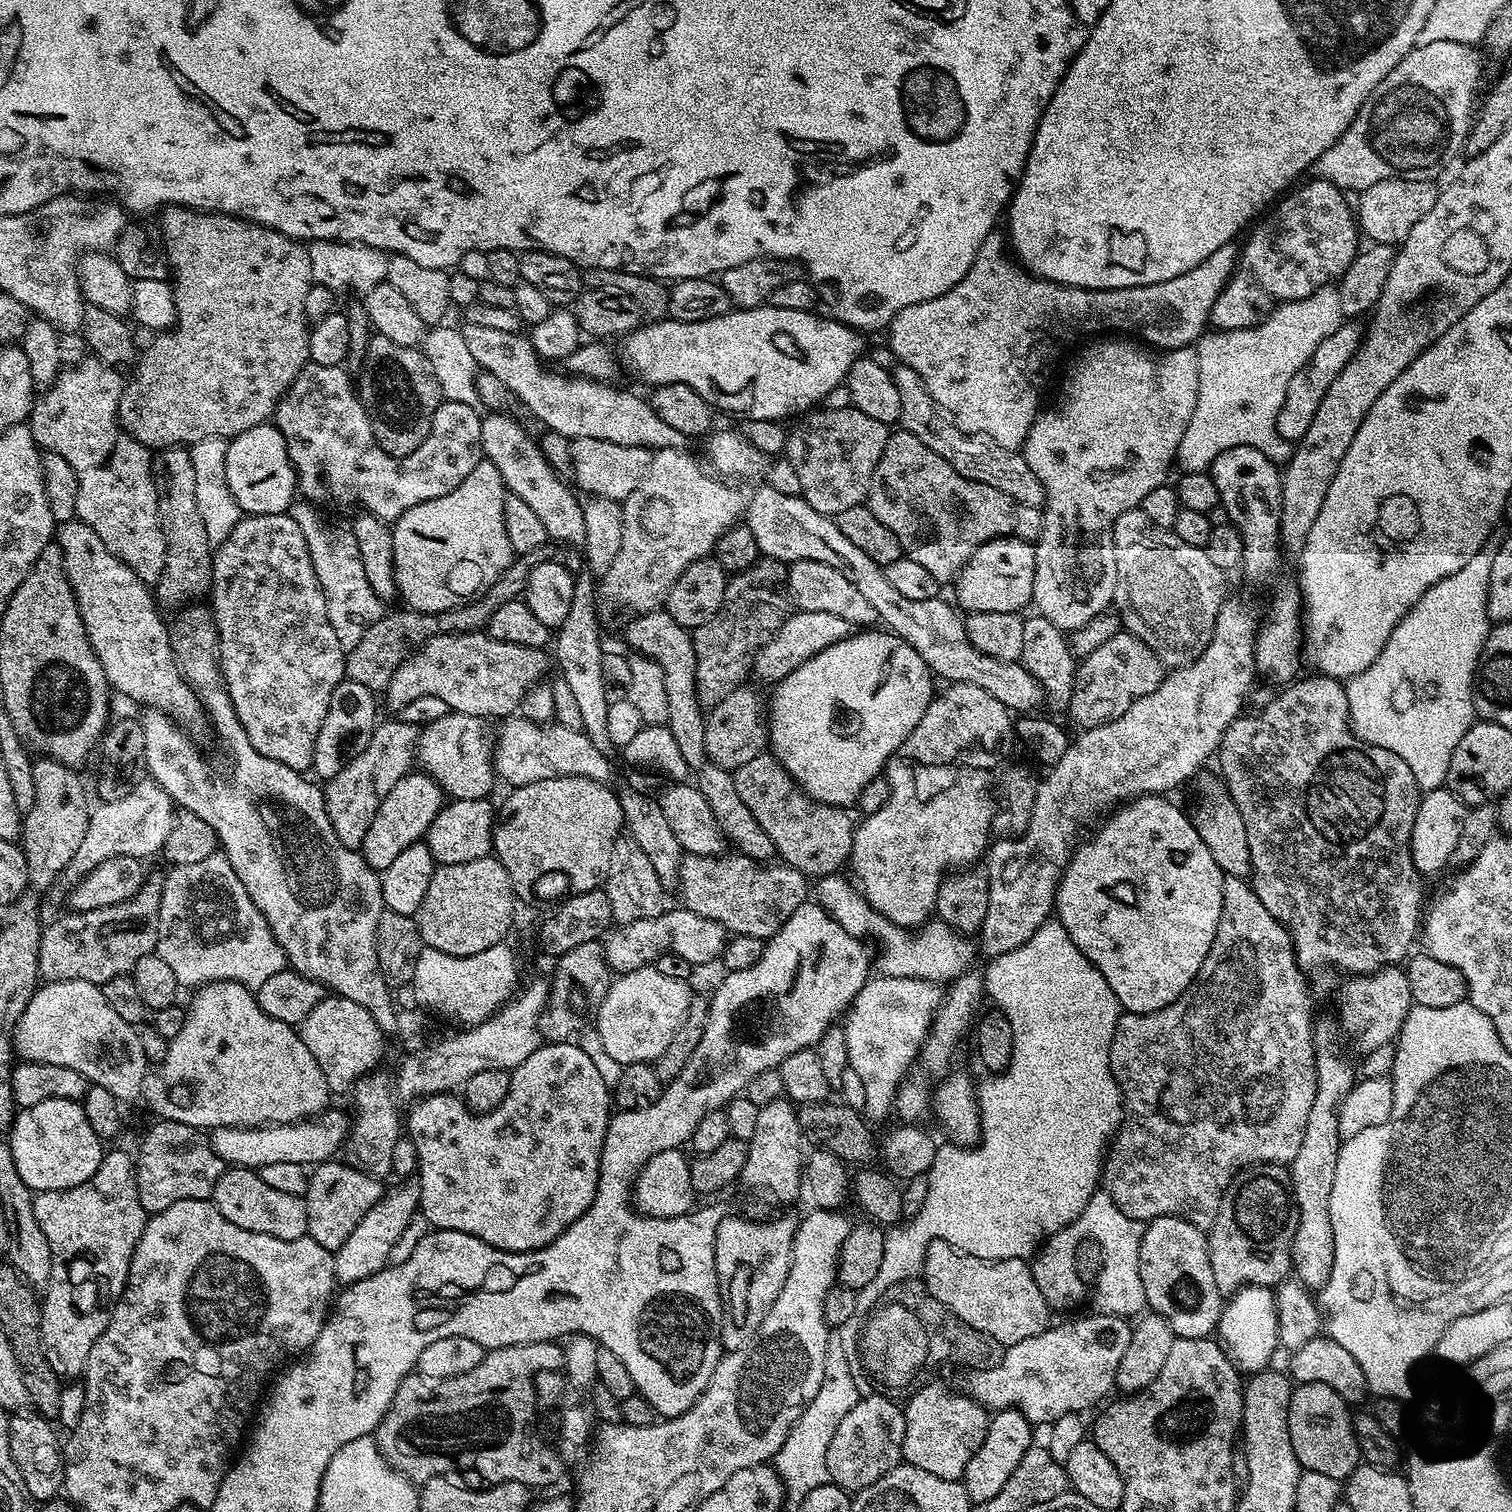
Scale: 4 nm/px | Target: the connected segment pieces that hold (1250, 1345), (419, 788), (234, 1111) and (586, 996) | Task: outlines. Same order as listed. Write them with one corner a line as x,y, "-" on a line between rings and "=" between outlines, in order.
1250,1284
1241,1286
1231,1293
1220,1313
1218,1336
1227,1351
1228,1359
1241,1373
1255,1374
1265,1371
1271,1365
1268,1363
1271,1362
1272,1355
1278,1352
1280,1342
1273,1289
1268,1286
=
423,770
417,773
416,780
401,780
394,786
394,790
390,790
390,794
386,794
386,798
382,798
374,814
374,822
370,822
370,830
366,830
366,838
362,838
360,843
360,855
377,874
384,873
398,854
408,846
427,837
430,822
434,822
434,818
446,803
446,793
434,777
=
215,980
201,984
203,992
212,992
216,1004
187,1005
188,1017
179,1028
184,1032
184,1044
166,1048
164,1067
164,1096
152,1096
148,1104
157,1117
177,1120
191,1128
254,1128
265,1124
294,1124
297,1120
316,1118
329,1107
328,1083
314,1062
314,1054
306,1050
299,1031
293,1025
280,1022
263,1012
253,989
233,980
=
599,941
584,942
557,957
556,976
552,978
548,1004
539,1018
541,1037
549,1043
563,1043
581,1033
596,1017
609,992
612,971
604,960

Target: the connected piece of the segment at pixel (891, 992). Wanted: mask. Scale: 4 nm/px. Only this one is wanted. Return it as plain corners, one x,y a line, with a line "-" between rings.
876,974
864,983
862,990
858,990
858,994
852,1000
843,1017
842,1027
846,1034
846,1047
850,1050
848,1066
853,1068
863,1083
866,1102
862,1112
869,1121
884,1120
888,1112
890,1116
893,1111
896,1091
899,1090
900,1083
910,1069
917,1063
920,1047
928,1037
932,1018
936,1015
936,1009
940,1007
941,999
941,985
934,981
920,980
918,977
886,977

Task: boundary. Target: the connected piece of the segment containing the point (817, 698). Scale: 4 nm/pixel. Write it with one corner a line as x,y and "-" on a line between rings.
857,631
837,644
826,646
771,689
772,705
769,703
766,708
771,755
811,800
852,806
856,795
879,772
881,775
888,759
902,746
914,726
918,726
932,700
934,677
918,650
891,631
883,631

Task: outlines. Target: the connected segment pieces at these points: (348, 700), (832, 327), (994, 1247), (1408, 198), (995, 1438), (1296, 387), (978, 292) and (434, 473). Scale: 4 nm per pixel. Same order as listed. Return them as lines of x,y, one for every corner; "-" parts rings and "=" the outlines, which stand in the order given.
347,678
341,680
338,686
334,686
334,694
330,694
330,706
326,710
326,718
322,718
322,726
318,730
312,755
311,771
317,772
321,781
326,782
334,778
338,770
345,768
355,756
366,750
372,731
378,723
375,698
377,697
372,690
=
761,306
758,308
731,310
718,317
708,317
702,321
678,321
665,318
663,320
644,322
631,329
623,337
623,339
625,338
624,349
618,352
618,364
623,371
625,368
634,379
641,380
642,383
648,384
647,386
659,386
661,384
685,384
690,386
690,390
702,394
702,398
717,413
733,412
734,415
740,416
739,418
747,418
749,420
783,421
785,419
784,416
793,415
792,417
795,417
797,414
807,413
813,406
819,405
824,396
830,394
830,390
834,390
834,386
845,383
850,366
863,353
860,351
864,348
863,338
865,337
859,331
848,328
835,318
827,316
827,320
824,316
815,316
816,314
812,310
803,312
802,310
782,310
771,306
=
1045,922
1042,927
1036,931
1036,933
1028,939
1022,946
1018,946
1014,950
1010,950
1006,954
1001,956
993,956
987,961
988,969
983,969
982,972
982,988
985,993
988,992
992,995
992,1000
997,1009
1004,1013
1004,1016
1010,1022
1012,1027
1012,1057
1008,1063
1007,1068
1003,1072
997,1072
995,1074
989,1075
988,1081
983,1085
982,1083
978,1088
978,1099
980,1102
980,1138
975,1146
961,1146
959,1144
953,1144
951,1142
944,1142
939,1145
934,1154
934,1162
927,1170
928,1177
928,1189
926,1190
926,1202
922,1202
922,1210
918,1210
918,1214
911,1217
907,1221
908,1225
904,1225
904,1222
897,1223
895,1226
889,1227
884,1234
884,1245
882,1246
882,1266
878,1269
878,1274
872,1281
869,1282
866,1287
859,1289
857,1291
856,1297
860,1301
860,1308
855,1308
854,1312
860,1312
860,1316
864,1319
867,1318
868,1312
875,1306
878,1302
880,1296
885,1295
888,1288
893,1288
895,1284
901,1284
903,1280
910,1280
919,1277
924,1270
924,1259
926,1258
926,1250
930,1246
932,1240
942,1240
944,1242
950,1242
950,1246
954,1246
958,1249
961,1254
966,1256
973,1256
974,1258
982,1258
983,1260
1022,1260
1031,1257
1033,1253
1041,1247
1042,1244
1047,1240
1049,1236
1053,1236
1055,1232
1060,1232
1064,1227
1070,1222
1074,1222
1078,1218
1078,1214
1082,1214
1082,1210
1090,1202
1090,1198
1097,1192
1098,1185
1102,1180
1102,1165
1104,1163
1104,1157
1106,1155
1106,1149
1109,1147
1110,1141
1113,1139
1114,1133
1117,1128
1120,1127
1120,1121
1124,1118
1124,1106
1120,1099
1120,1087
1116,1085
1116,1080
1112,1076
1112,1071
1110,1070
1110,1058
1108,1057
1108,1051
1110,1050
1110,1042
1112,1041
1112,1035
1114,1034
1114,1026
1118,1022
1118,1018
1122,1015
1122,1009
1119,1002
1116,1000
1116,995
1114,990
1110,990
1110,986
1106,982
1106,978
1102,973
1097,970
1095,966
1092,965
1087,958
1082,955
1078,950
1078,946
1074,946
1074,942
1070,938
1070,934
1063,926
1058,922
=
1403,178
1379,180
1374,186
1361,191
1358,196
1360,201
1355,201
1354,215
1358,221
1359,231
1363,235
1365,232
1372,244
1400,245
1406,238
1406,234
1410,234
1411,228
1429,212
1430,206
1434,206
1438,195
1438,188
1435,188
1436,186
1431,180
1406,180
=
1015,1408
997,1411
989,1419
986,1438
982,1446
978,1446
974,1458
970,1458
962,1477
964,1489
973,1505
984,1504
992,1499
995,1501
999,1497
1002,1486
1006,1486
1006,1478
1010,1478
1010,1474
1018,1470
1018,1462
1022,1462
1028,1449
1033,1447
1032,1432
1034,1432
1032,1423
=
1342,326
1334,330
1330,338
1322,338
1322,342
1318,342
1312,357
1302,366
1302,370
1298,370
1298,374
1294,374
1294,378
1290,378
1290,386
1286,386
1286,398
1276,419
1276,435
1281,440
1299,442
1304,437
1314,414
1318,414
1318,402
1326,398
1326,390
1330,390
1334,378
1342,374
1346,362
1350,362
1352,355
1360,349
1361,339
1361,329
=
993,230
991,234
982,242
982,246
978,250
976,260
970,266
970,270
953,288
946,290
946,294
942,294
938,298
930,298
926,302
918,302
914,306
906,306
895,316
891,317
888,328
888,344
892,347
892,352
897,357
899,363
910,366
910,370
914,370
914,374
918,374
918,378
922,380
924,386
932,401
936,403
936,407
941,412
947,414
952,423
957,428
961,428
973,436
987,438
997,448
1005,450
1023,449
1024,439
1028,437
1028,427
1032,421
1036,419
1041,411
1040,395
1044,392
1044,383
1048,380
1048,371
1052,368
1052,363
1071,346
1075,340
1080,340
1083,336
1092,336
1088,338
1096,338
1099,332
1108,332
1104,334
1123,334
1128,338
1135,338
1137,341
1143,342
1145,345
1151,346
1156,350
1171,350
1173,348
1187,348
1195,345
1200,337
1205,335
1206,329
1210,324
1212,307
1218,298
1218,294
1224,289
1224,283
1232,276
1233,269
1236,268
1238,259
1238,248
1235,243
1222,246
1218,250
1214,250
1214,254
1210,254
1210,258
1206,258
1202,262
1198,262
1198,266
1194,266
1194,270
1186,270
1184,274
1178,274
1178,278
1170,278
1166,282
1158,282
1157,284
1147,284
1146,286
1130,286
1129,288
1071,288
1065,284
1055,284
1049,280
1039,279
1029,274
1019,263
1010,261
1004,257
1004,248
1006,252
1006,240
999,231
=
305,364
274,413
274,423
286,442
290,462
296,468
299,491
305,492
309,501
316,502
320,496
321,468
328,492
338,503
357,500
365,513
394,522
406,514
406,510
430,502
430,498
450,494
450,490
480,463
481,413
476,413
475,407
450,400
438,406
430,434
426,434
418,450
405,456
386,454
374,438
364,401
344,370
339,364

